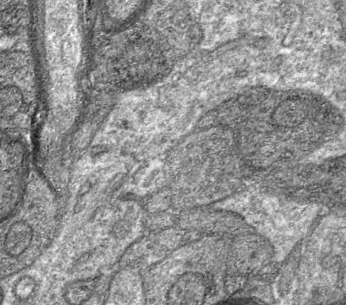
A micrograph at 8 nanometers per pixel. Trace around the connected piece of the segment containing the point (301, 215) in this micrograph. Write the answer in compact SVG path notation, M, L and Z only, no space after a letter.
M246 178L243 187L230 196L209 205L212 209L239 215L260 236L272 246L272 261L280 266L296 245L309 236L316 221L322 215L322 201L300 201L298 196L283 193L283 187L271 178Z

